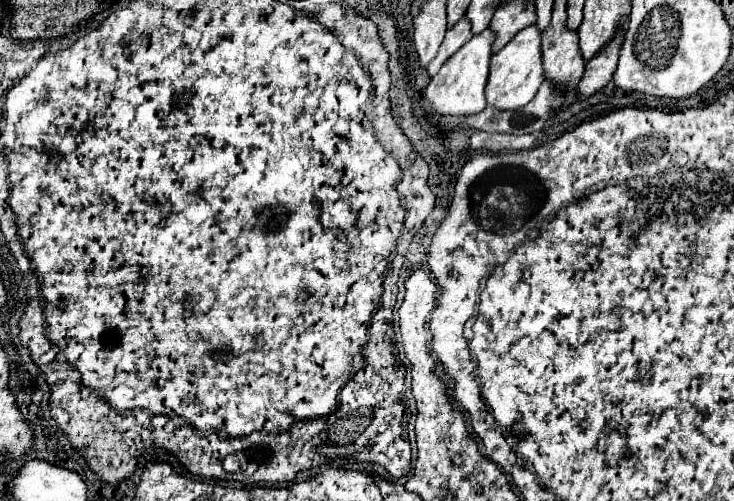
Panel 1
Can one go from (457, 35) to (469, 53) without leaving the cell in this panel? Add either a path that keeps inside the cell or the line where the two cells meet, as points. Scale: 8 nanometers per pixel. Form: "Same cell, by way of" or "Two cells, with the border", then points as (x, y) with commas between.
Two cells, with the border (432, 78), (439, 73), (447, 59), (450, 59), (465, 43), (468, 43), (474, 34)

